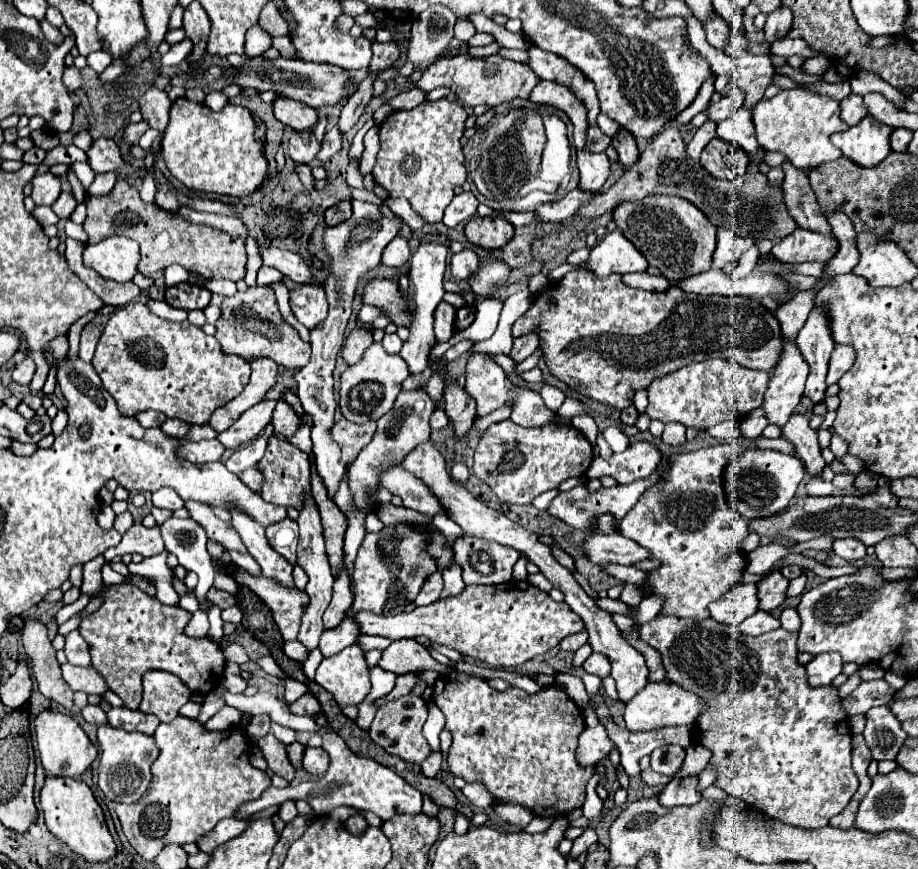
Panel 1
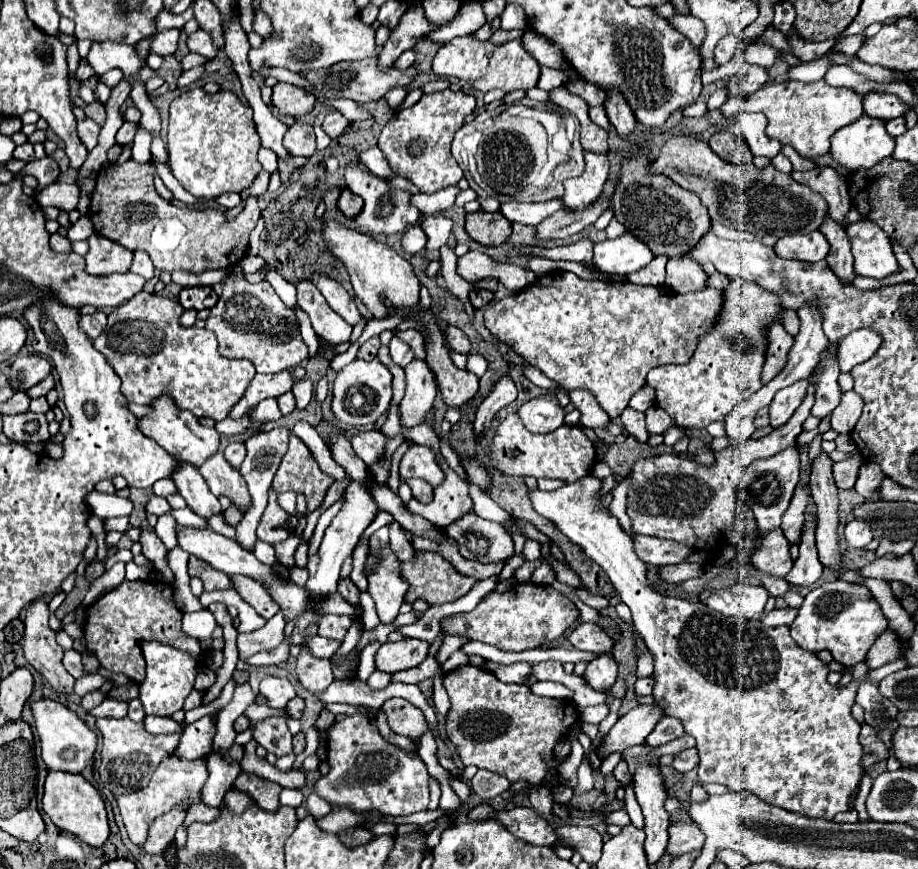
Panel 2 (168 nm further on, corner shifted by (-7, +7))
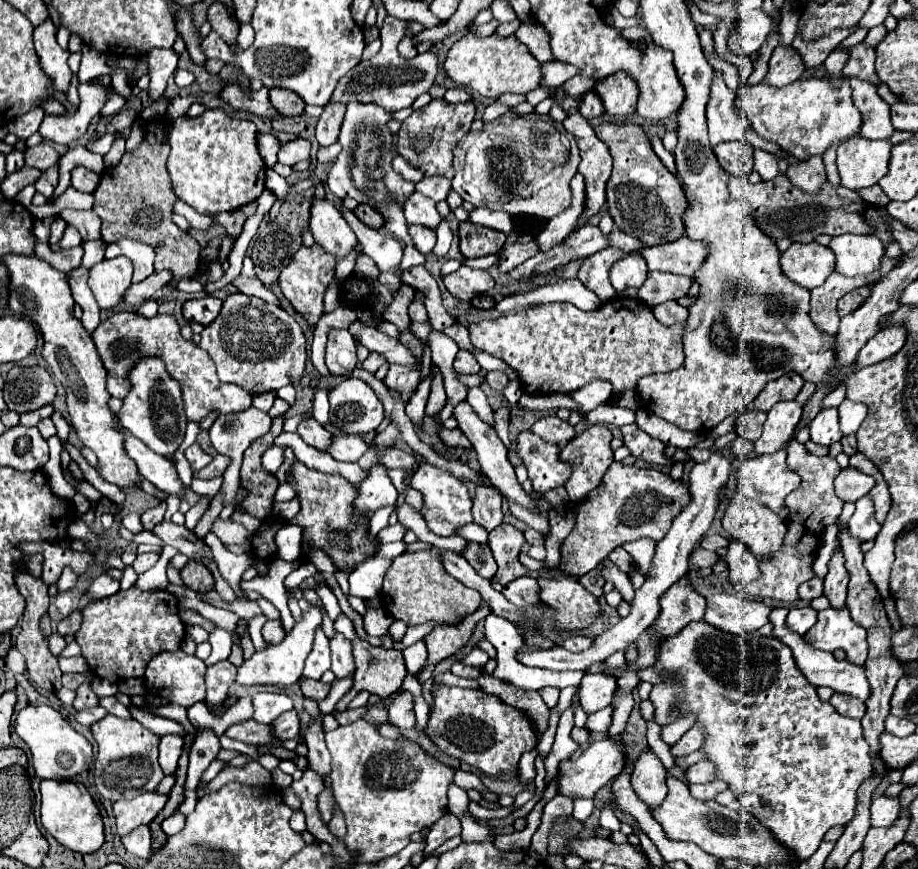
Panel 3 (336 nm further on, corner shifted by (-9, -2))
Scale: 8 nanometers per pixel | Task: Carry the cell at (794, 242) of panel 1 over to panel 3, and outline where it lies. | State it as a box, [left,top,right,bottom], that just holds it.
[780,243,836,289]

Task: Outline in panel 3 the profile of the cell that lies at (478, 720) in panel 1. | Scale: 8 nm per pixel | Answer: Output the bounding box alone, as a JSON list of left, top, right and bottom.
[424,685,538,777]

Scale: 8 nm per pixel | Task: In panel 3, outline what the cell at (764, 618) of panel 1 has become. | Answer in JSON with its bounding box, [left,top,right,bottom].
[786,607,818,635]

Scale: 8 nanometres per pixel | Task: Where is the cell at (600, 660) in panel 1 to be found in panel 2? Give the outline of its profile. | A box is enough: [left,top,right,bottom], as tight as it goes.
[584,654,618,690]

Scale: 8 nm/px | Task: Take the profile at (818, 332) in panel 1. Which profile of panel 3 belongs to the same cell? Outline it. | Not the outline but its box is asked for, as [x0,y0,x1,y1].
[808,409,842,447]

